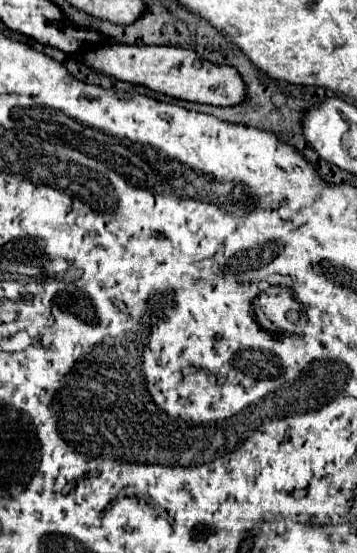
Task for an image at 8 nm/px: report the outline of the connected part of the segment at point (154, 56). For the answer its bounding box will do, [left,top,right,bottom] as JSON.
[78,43,246,107]

